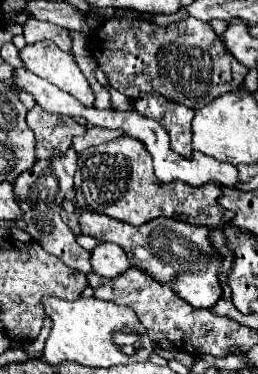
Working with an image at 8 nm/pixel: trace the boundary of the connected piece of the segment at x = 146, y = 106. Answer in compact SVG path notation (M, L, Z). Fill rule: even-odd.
M141 94L135 100L135 110L147 118L157 120L169 132L171 148L183 158L191 158L191 120L195 116L195 110L183 104L175 104L161 94Z

